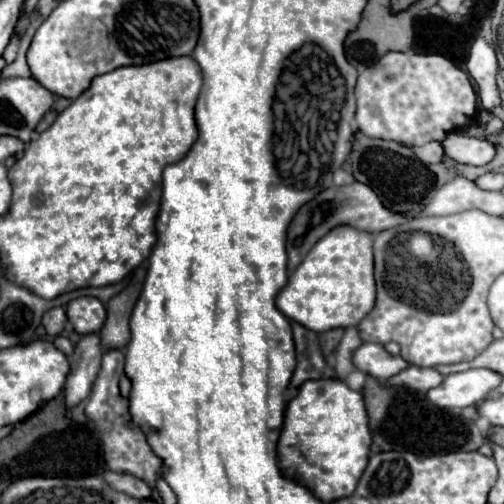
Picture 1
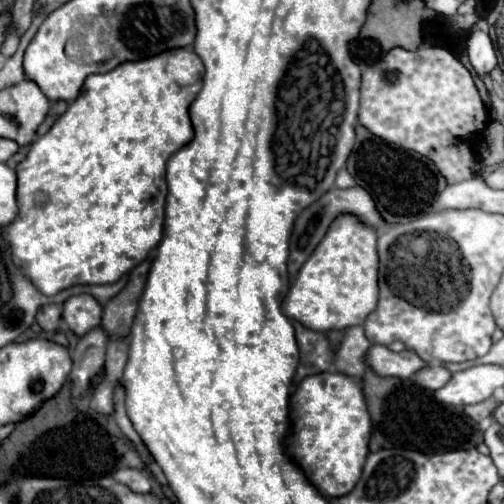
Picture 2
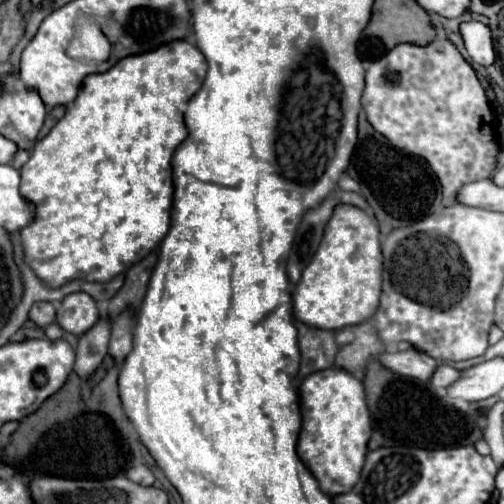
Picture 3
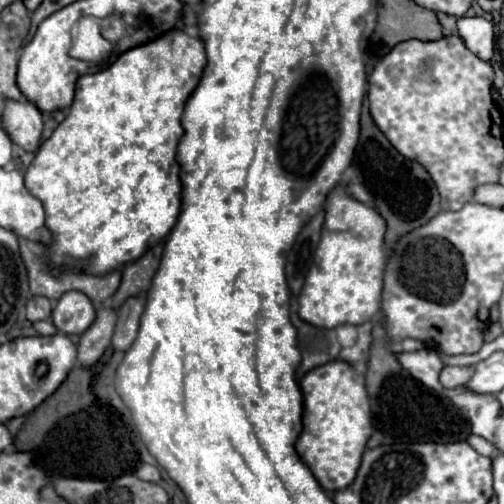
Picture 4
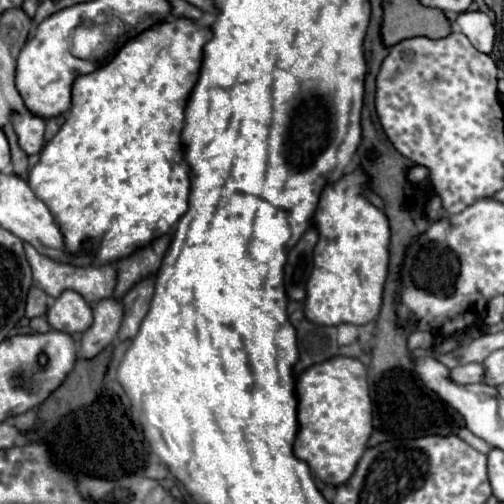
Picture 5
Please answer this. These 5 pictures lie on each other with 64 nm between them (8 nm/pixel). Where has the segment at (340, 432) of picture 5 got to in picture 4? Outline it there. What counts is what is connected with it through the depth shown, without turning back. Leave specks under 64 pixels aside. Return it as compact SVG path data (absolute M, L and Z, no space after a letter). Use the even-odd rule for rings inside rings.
M334 360L310 370L302 378L300 390L304 398L304 430L296 442L296 452L326 492L344 490L356 478L366 442L372 436L372 416L364 376L358 376L350 364Z

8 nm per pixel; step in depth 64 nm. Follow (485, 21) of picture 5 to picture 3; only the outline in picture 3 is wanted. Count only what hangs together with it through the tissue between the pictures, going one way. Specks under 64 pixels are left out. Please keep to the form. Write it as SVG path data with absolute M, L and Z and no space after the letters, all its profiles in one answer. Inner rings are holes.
M466 22L460 24L460 34L466 46L466 52L476 66L492 66L496 60L494 54L494 44L492 44L492 34L490 28L482 22Z

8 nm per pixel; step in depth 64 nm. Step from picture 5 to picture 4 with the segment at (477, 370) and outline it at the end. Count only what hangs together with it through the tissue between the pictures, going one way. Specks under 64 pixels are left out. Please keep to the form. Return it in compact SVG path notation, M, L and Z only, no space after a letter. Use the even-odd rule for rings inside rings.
M444 366L440 372L440 384L444 388L454 388L454 386L462 386L464 382L470 380L474 368L460 368L460 366Z

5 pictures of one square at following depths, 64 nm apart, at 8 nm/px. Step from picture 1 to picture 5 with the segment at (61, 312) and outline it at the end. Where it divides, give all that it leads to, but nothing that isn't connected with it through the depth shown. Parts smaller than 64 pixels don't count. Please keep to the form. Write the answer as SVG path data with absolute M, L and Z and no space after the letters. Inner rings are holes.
M30 288L28 292L28 300L26 300L26 318L36 318L36 316L44 316L48 310L46 306L46 294L38 288Z

